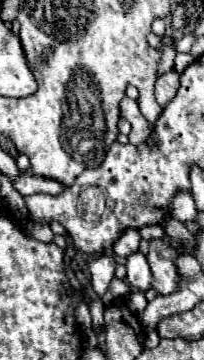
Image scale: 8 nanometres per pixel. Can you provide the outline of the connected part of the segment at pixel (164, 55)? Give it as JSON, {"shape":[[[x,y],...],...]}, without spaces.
{"shape":[[[169,44],[165,48],[161,48],[161,72],[159,74],[173,68],[173,58],[175,58],[175,50]]]}

